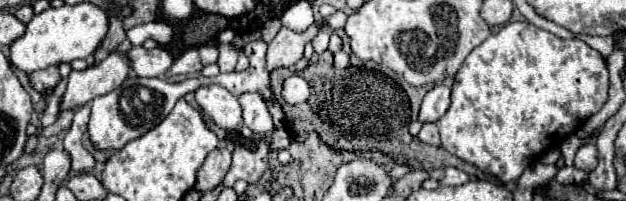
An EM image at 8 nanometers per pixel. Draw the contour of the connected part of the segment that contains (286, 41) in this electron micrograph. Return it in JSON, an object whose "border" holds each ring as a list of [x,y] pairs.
{"border":[[[312,23],[306,31],[296,33],[288,27],[282,27],[274,41],[268,45],[268,55],[266,55],[266,69],[278,69],[278,67],[292,67],[296,61],[302,59],[306,43],[314,39],[314,35],[320,31],[316,23]]]}

